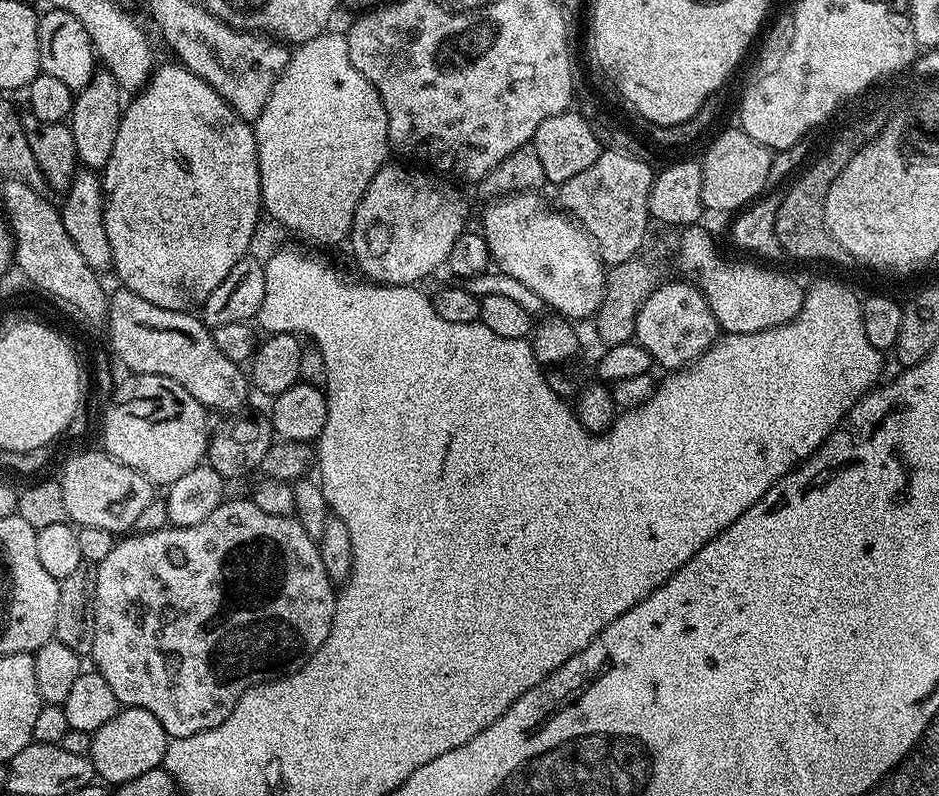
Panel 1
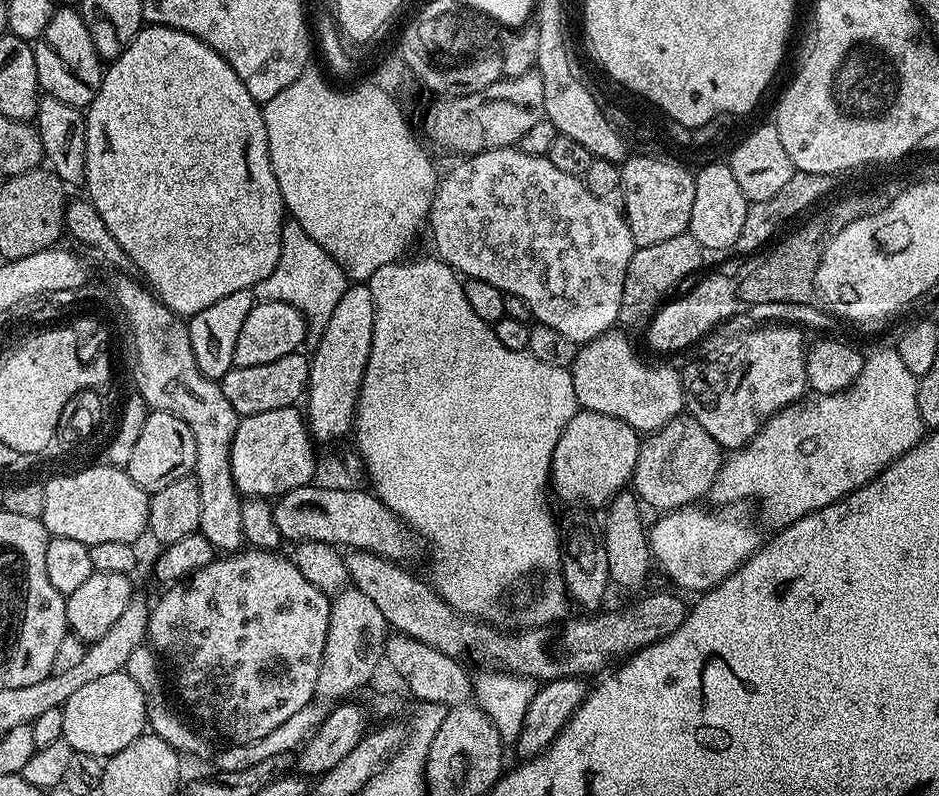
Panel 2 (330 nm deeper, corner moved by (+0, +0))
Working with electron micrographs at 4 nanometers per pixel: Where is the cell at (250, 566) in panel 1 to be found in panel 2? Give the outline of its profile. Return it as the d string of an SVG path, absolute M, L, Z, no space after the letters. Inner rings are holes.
M248 546L241 551L213 558L206 566L202 566L197 572L192 573L187 581L188 588L180 588L184 586L165 587L160 601L151 605L147 643L161 657L168 656L169 662L173 664L172 672L176 675L176 684L180 687L180 696L184 699L185 706L198 719L213 724L233 745L252 744L258 738L266 738L266 734L270 734L270 730L278 730L278 726L282 726L282 722L286 722L286 718L298 714L298 710L309 707L316 695L318 666L322 666L322 650L326 646L326 630L330 622L332 605L329 597L325 596L322 590L318 590L318 586L310 586L310 582L306 582L302 570L298 570L298 566L291 558L287 555L279 556L280 554L276 550Z

